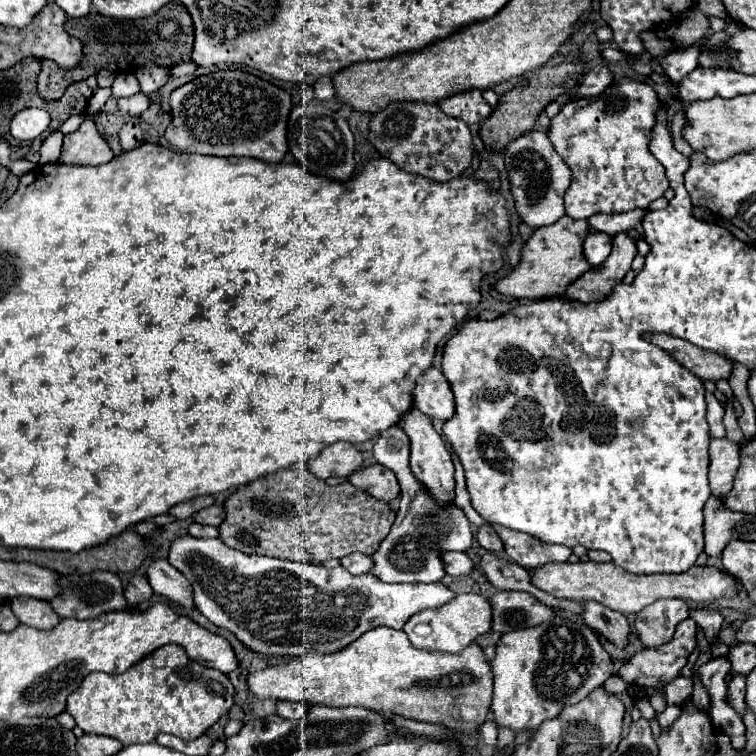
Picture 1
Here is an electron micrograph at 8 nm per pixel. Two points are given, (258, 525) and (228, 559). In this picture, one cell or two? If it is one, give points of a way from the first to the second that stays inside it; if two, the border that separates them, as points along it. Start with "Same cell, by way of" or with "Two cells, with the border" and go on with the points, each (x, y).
Two cells, with the border (219, 538), (228, 548), (240, 550), (240, 552), (246, 554), (319, 564)

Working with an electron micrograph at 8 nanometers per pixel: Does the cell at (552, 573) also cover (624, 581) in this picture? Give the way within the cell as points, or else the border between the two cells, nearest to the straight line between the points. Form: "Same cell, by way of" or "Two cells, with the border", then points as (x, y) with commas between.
Same cell, by way of (564, 586), (584, 581)

